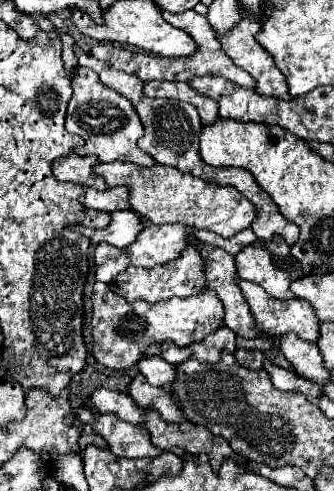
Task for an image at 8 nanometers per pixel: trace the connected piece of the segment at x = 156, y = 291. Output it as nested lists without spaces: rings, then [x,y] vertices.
[[[187,246],[177,260],[171,260],[169,264],[157,266],[157,268],[135,268],[129,266],[125,272],[117,274],[111,282],[109,288],[123,296],[127,302],[135,302],[137,298],[145,302],[159,302],[159,300],[169,300],[173,296],[185,298],[185,296],[195,296],[201,292],[201,286],[205,284],[204,261],[201,254],[195,250],[195,246]]]

